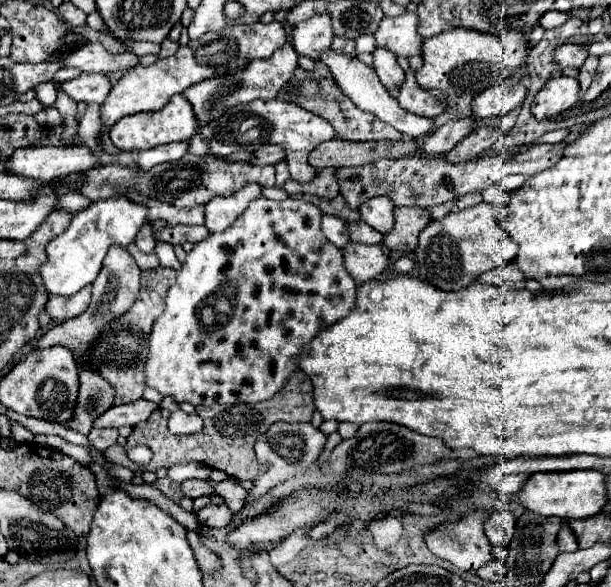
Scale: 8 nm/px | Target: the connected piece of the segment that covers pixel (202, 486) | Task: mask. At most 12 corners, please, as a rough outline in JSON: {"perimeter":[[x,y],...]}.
{"perimeter":[[187,480],[181,490],[189,498],[219,496],[207,480]]}

